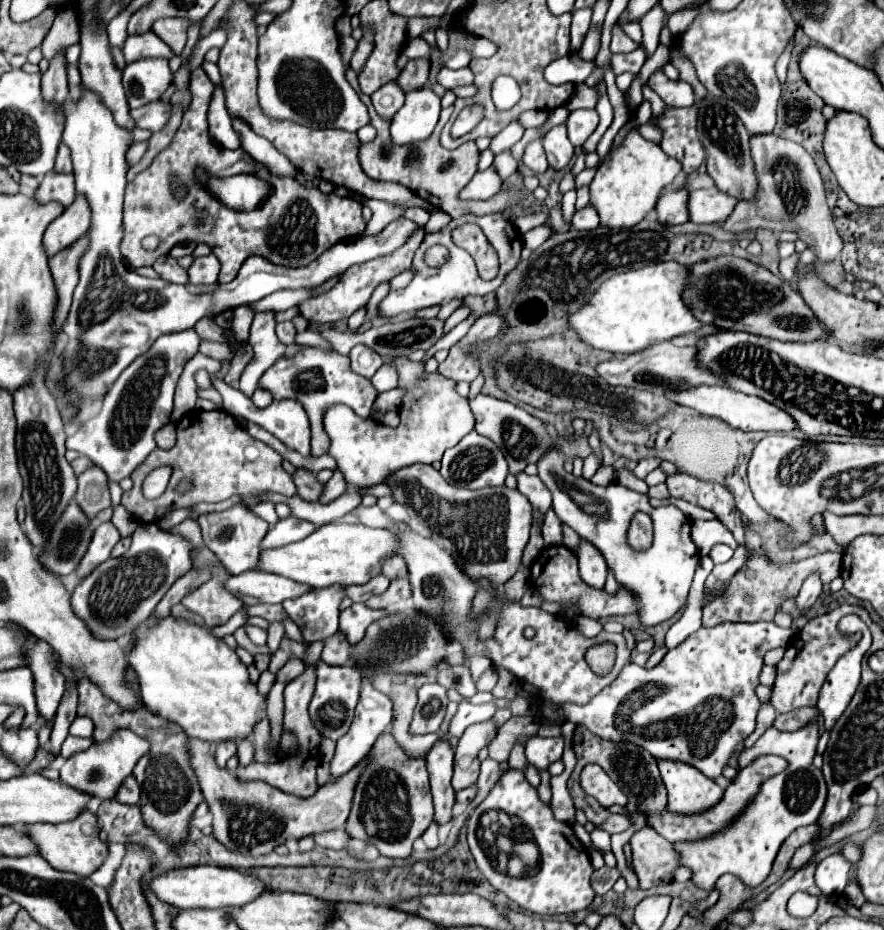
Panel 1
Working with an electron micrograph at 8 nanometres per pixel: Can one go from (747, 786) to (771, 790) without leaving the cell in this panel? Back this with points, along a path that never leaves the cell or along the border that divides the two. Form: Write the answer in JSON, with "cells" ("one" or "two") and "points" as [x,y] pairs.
{"cells":"two","points":[[748,806],[748,804],[752,803],[752,800],[756,799],[761,785],[768,778],[772,778],[772,776],[780,773]]}

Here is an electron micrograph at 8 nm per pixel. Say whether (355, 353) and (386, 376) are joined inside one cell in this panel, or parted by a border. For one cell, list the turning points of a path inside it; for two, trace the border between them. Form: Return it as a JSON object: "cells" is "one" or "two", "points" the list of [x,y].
{"cells":"two","points":[[371,379],[372,376],[374,376],[374,374],[386,362]]}

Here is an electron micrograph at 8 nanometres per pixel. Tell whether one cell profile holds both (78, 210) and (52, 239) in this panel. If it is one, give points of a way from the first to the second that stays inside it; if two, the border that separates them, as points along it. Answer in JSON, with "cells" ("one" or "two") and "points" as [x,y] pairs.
{"cells":"one","points":[[62,220]]}

